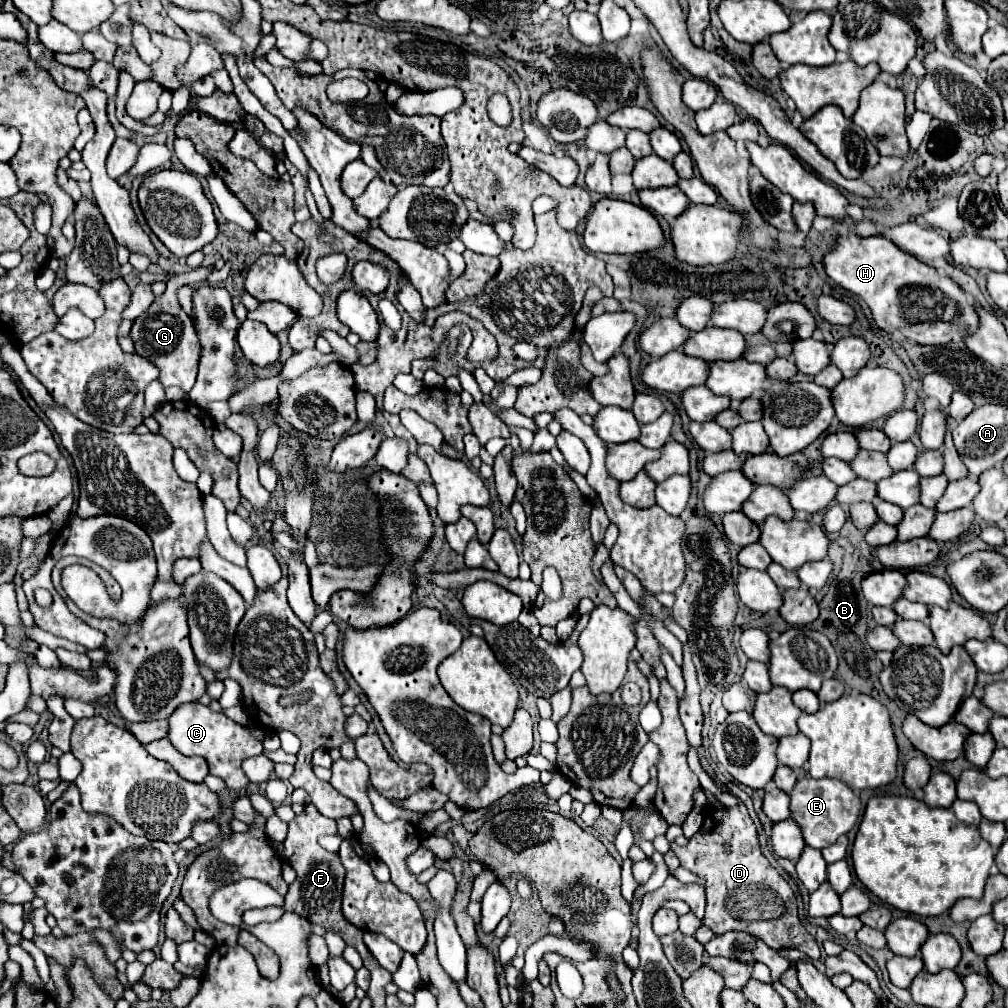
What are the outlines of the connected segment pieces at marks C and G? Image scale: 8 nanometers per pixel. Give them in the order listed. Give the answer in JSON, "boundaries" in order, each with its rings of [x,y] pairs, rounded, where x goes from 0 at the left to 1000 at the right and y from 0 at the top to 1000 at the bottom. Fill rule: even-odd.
{"boundaries":[[[[183,697],[183,701],[177,701],[175,707],[169,709],[169,725],[167,733],[169,737],[181,747],[181,749],[198,749],[206,755],[208,769],[218,771],[226,783],[238,785],[246,779],[246,771],[240,765],[240,755],[252,749],[260,747],[260,737],[248,729],[248,725],[222,707],[212,707],[208,701],[200,697]]],[[[167,277],[165,291],[161,295],[155,295],[155,299],[147,305],[147,309],[143,309],[139,314],[133,316],[131,338],[133,338],[135,350],[145,354],[149,360],[153,360],[159,366],[159,378],[163,384],[177,382],[179,386],[188,388],[194,380],[198,338],[196,338],[190,316],[179,305],[175,291],[177,291],[175,283],[169,283],[169,277]]]]}

